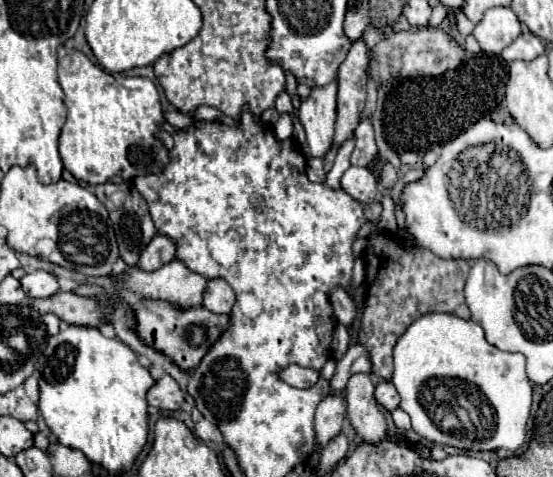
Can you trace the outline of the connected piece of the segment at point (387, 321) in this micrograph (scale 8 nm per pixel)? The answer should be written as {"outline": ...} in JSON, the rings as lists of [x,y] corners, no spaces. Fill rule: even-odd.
{"outline":[[[378,201],[362,203],[366,219],[374,225],[366,237],[362,259],[366,263],[366,301],[360,319],[360,331],[356,343],[364,345],[372,363],[372,373],[390,381],[392,379],[392,349],[398,337],[426,313],[454,313],[462,319],[470,319],[470,311],[464,303],[464,283],[470,271],[464,259],[440,259],[432,251],[418,245],[404,247],[394,237],[388,237],[378,229],[382,205]]]}

